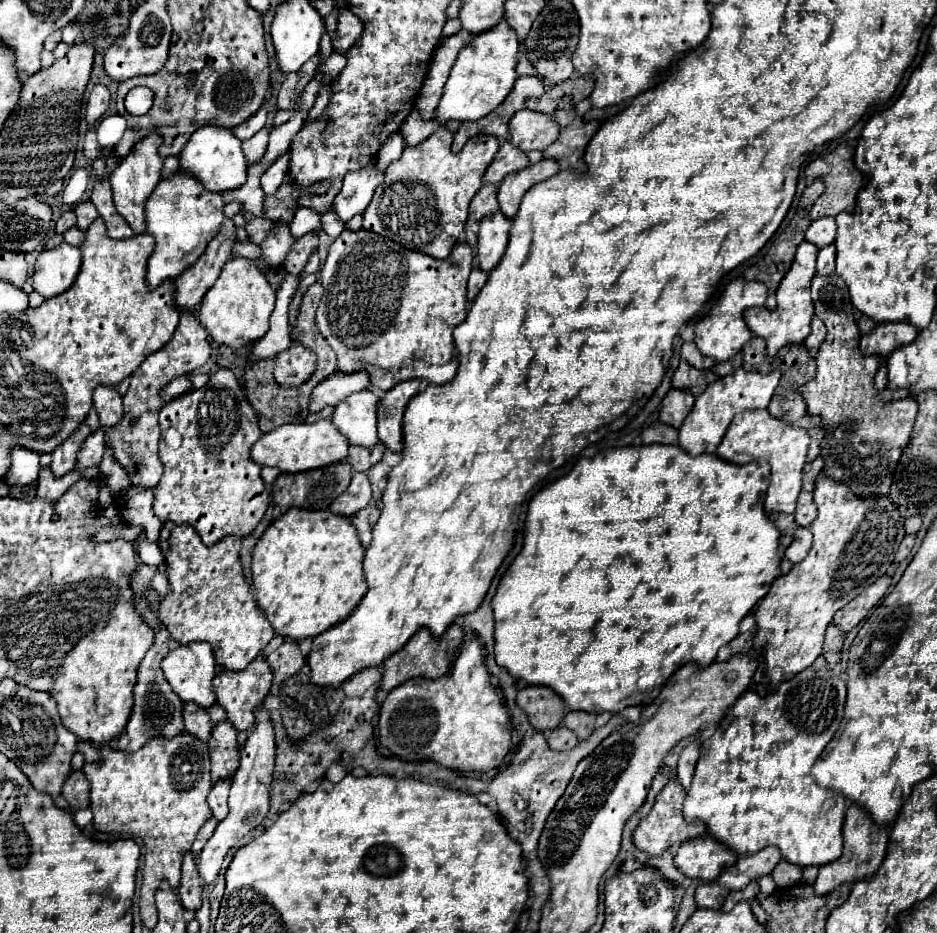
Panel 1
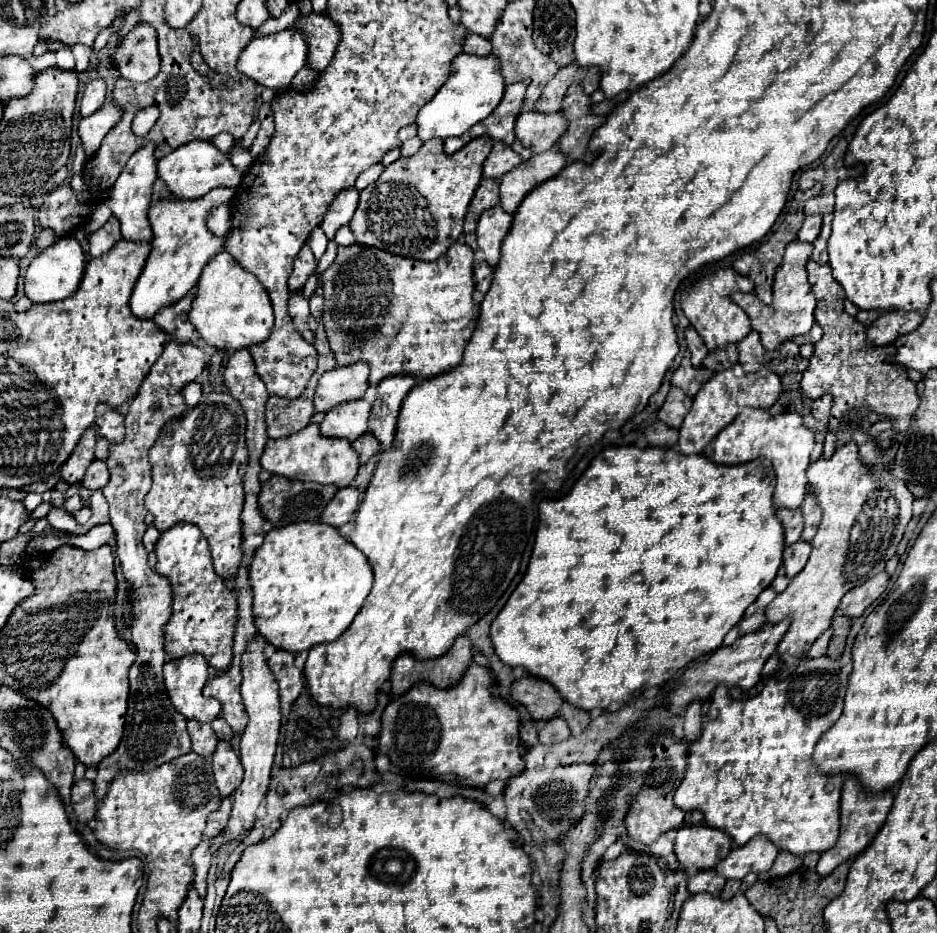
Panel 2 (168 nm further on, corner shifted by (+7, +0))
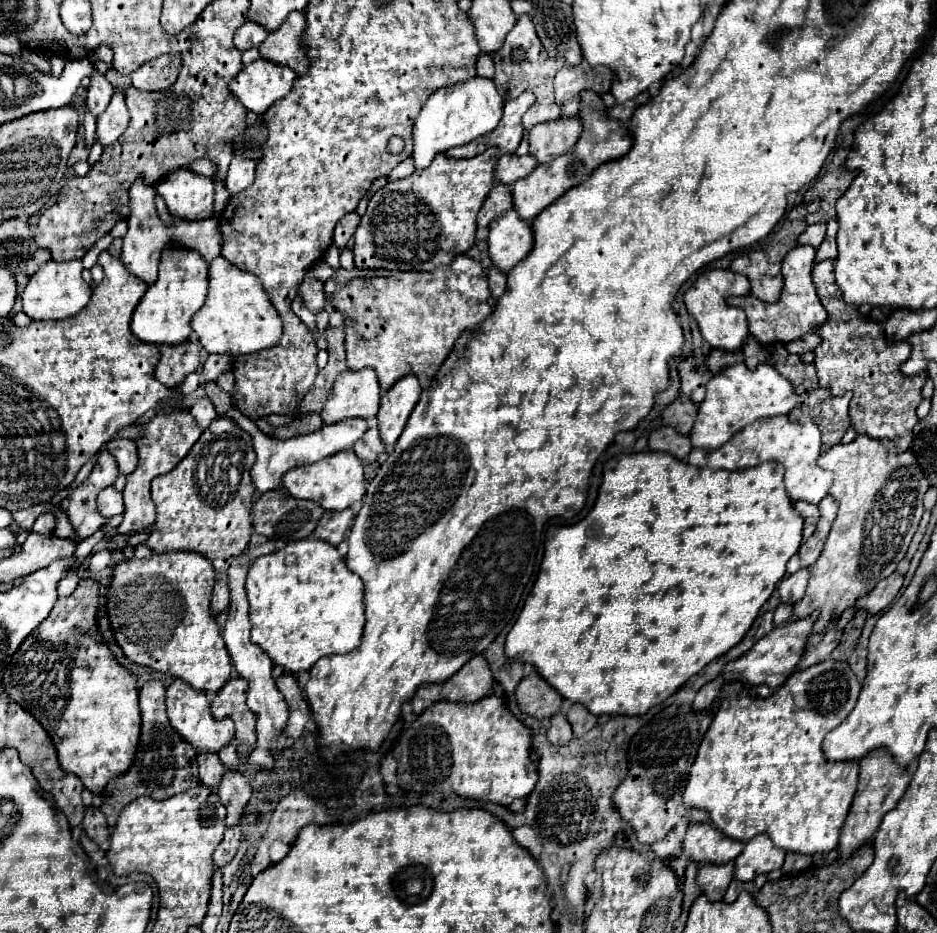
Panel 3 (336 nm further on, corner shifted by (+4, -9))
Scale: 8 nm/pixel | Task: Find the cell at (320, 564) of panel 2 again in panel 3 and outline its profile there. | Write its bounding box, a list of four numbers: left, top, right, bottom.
[247,537,365,673]

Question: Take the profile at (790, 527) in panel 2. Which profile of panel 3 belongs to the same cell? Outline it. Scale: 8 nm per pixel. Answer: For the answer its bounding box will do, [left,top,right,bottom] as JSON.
[795,503,819,539]

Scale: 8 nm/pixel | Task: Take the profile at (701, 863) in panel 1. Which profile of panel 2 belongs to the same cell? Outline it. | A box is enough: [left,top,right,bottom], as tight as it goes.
[674,824,732,870]

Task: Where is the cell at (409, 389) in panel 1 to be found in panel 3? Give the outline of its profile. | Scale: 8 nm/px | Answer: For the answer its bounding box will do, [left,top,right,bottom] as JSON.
[377,375,421,449]

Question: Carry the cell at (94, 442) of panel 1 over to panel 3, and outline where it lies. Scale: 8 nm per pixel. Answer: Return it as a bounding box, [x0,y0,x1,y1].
[97,487,123,517]

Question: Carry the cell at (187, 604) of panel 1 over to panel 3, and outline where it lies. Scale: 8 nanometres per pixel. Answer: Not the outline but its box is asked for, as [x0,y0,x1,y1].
[107,551,231,691]

